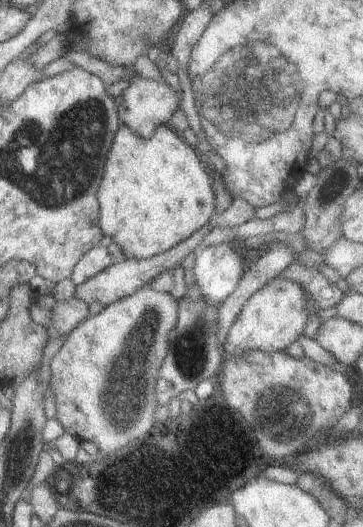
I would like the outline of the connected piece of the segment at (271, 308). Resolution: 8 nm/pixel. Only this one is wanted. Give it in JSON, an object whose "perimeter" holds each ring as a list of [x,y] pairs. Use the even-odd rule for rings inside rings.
{"perimeter":[[[273,277],[257,292],[254,292],[243,303],[235,320],[229,326],[226,337],[221,344],[225,359],[233,359],[242,352],[251,349],[274,353],[284,351],[285,347],[301,336],[304,324],[308,319],[305,290],[297,283]]]}

